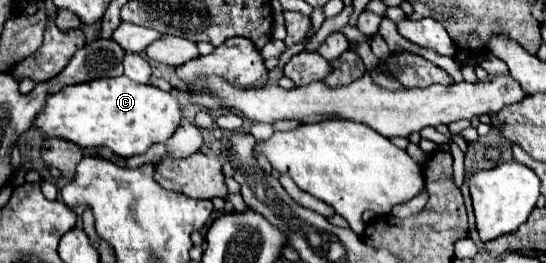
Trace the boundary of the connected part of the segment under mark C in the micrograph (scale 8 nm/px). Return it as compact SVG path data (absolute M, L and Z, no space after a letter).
M119 76L65 86L61 92L49 94L33 124L45 138L61 138L81 148L105 146L121 158L131 158L145 154L153 144L165 142L177 130L181 118L183 112L169 92Z

